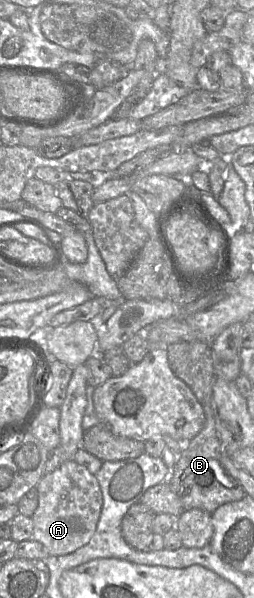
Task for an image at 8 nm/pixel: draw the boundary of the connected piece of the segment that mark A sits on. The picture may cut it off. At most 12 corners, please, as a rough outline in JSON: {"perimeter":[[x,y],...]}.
{"perimeter":[[73,459],[36,486],[32,539],[67,555],[95,533],[103,495]]}

